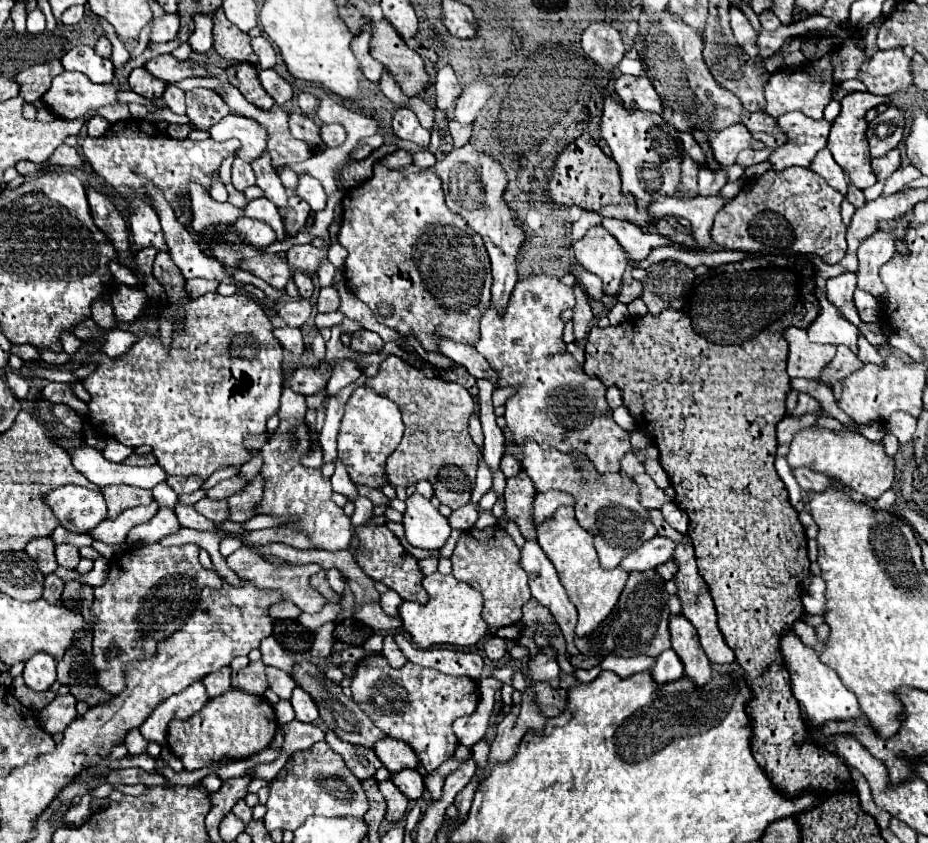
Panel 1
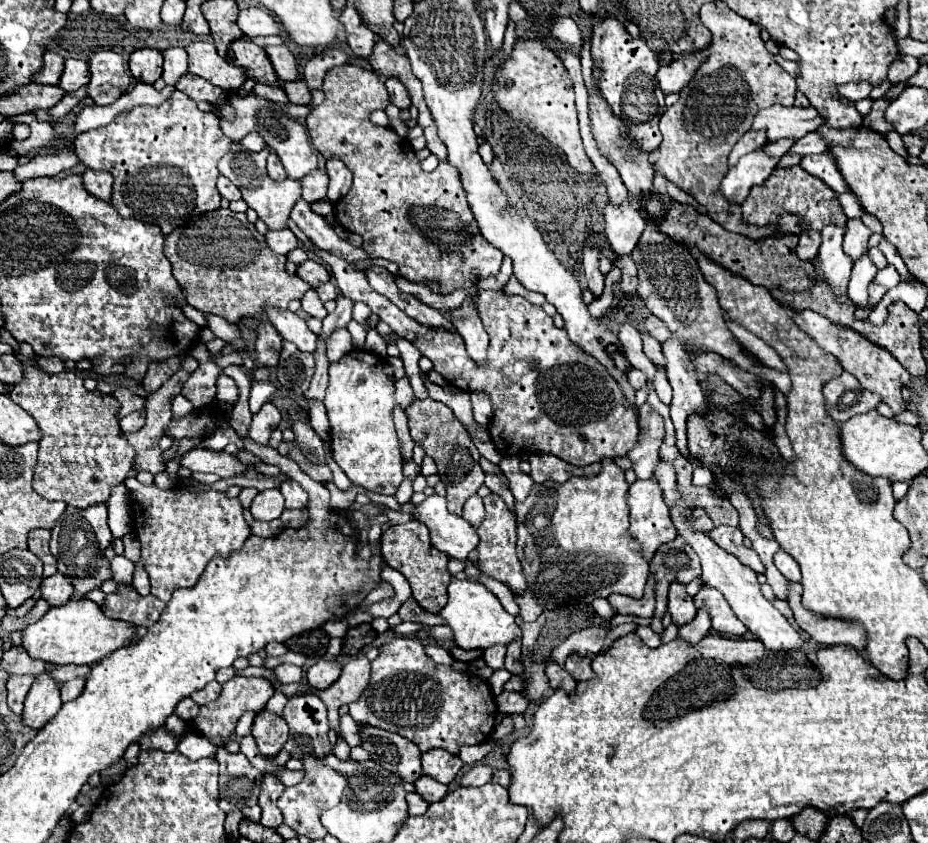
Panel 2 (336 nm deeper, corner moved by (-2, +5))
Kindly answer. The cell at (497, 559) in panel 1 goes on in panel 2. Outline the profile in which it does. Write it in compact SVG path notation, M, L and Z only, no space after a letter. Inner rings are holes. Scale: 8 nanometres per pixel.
M491 493L489 497L483 499L485 503L485 519L483 523L477 527L477 533L479 533L479 545L477 545L477 569L481 571L481 575L485 577L491 577L491 579L497 579L501 583L505 583L515 595L521 595L527 587L527 581L525 581L525 573L523 573L523 567L521 567L521 561L517 559L517 553L515 553L515 517L509 513L505 501Z

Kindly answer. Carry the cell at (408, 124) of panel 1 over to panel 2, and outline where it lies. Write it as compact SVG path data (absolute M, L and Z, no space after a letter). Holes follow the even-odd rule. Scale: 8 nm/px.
M395 77L387 79L387 91L389 91L389 99L393 105L397 105L399 109L409 109L411 107L411 99L409 99L409 93L407 89L403 87L403 83Z

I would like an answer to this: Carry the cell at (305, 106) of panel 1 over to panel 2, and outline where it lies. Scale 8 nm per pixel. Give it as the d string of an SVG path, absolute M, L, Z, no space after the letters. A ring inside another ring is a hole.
M327 49L319 55L315 55L303 69L303 79L307 83L307 87L313 91L313 89L321 89L323 85L323 79L325 75L337 67L337 65L343 65L347 61L347 55L339 49Z

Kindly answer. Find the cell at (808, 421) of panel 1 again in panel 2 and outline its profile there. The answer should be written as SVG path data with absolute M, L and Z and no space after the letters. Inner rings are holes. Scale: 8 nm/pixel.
M845 371L823 387L823 395L827 403L827 413L837 423L845 423L853 415L871 411L881 403L877 393L869 393L861 389L859 381Z

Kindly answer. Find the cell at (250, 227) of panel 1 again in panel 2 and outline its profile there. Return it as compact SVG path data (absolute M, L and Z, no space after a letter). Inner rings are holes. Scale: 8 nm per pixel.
M281 229L281 231L269 231L265 235L267 239L267 245L273 253L279 253L279 255L287 255L291 249L295 249L299 245L297 237L293 235L291 229Z

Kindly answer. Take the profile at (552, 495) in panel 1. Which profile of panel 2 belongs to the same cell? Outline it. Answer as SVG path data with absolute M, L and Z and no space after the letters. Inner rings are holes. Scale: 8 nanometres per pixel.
M643 405L639 409L639 421L643 429L639 431L637 445L627 453L627 459L637 479L651 479L659 461L659 445L663 443L663 419L649 405Z

